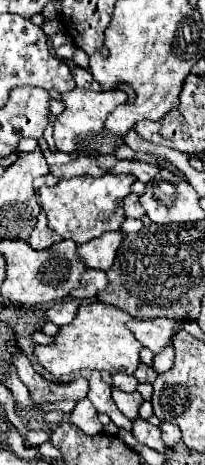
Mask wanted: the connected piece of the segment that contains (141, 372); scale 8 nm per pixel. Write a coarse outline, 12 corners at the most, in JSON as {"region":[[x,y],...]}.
{"region":[[137,366],[135,376],[139,382],[155,380],[157,372],[151,366]]}

